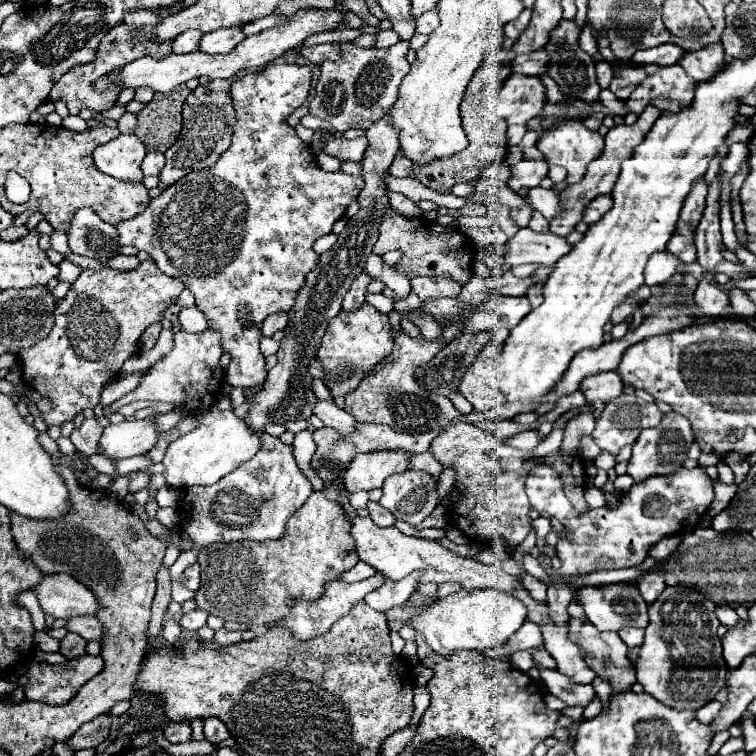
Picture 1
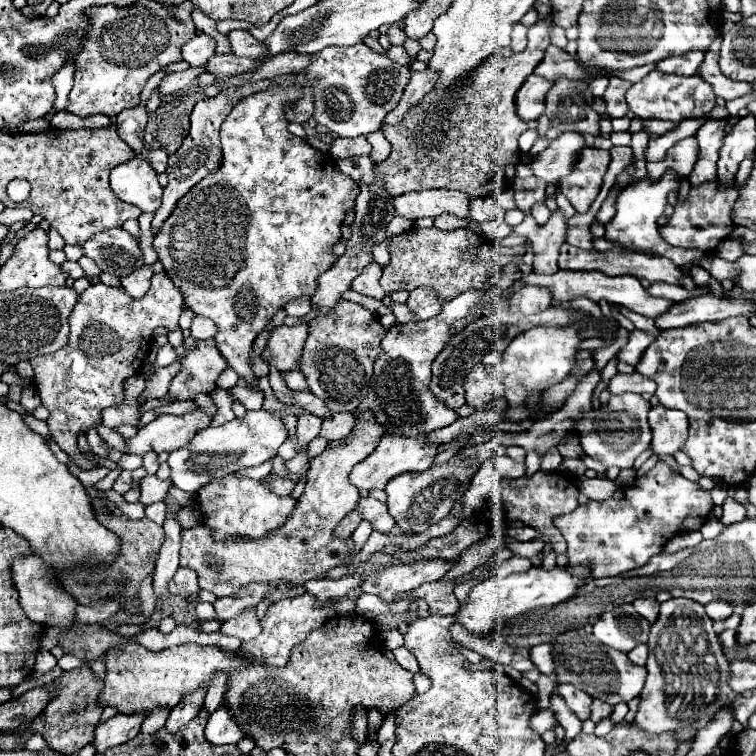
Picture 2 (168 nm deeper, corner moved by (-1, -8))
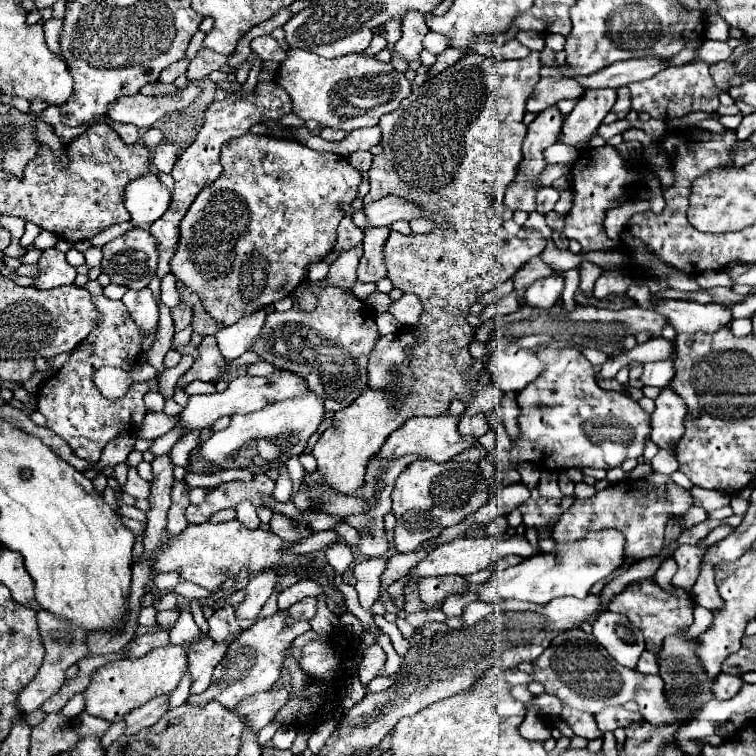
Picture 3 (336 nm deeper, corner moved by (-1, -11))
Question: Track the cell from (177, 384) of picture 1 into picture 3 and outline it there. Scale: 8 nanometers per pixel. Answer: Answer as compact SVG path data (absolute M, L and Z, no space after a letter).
M204 336L200 346L198 346L198 358L194 360L192 368L178 380L178 388L186 388L194 380L202 382L216 382L220 380L222 374L226 374L228 362L220 354L216 338L214 336Z

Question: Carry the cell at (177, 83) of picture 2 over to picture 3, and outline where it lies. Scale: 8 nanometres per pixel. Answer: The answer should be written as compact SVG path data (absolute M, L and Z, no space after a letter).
M202 48L202 50L196 54L196 58L190 62L190 68L188 68L188 72L186 72L186 78L188 78L190 82L198 82L198 80L206 78L210 72L220 70L220 66L228 64L228 60L230 60L230 56L222 56L222 54L218 54L218 52L212 52L212 50L208 50L208 48Z

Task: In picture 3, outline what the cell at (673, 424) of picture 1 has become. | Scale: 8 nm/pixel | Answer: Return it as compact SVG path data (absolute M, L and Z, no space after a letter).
M662 388L656 398L656 408L652 412L652 442L658 448L674 450L684 434L686 404L672 392L672 388Z

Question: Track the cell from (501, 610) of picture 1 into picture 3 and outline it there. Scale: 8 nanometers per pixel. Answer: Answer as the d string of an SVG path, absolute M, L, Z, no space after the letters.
M600 530L590 532L584 540L576 544L556 544L556 552L538 552L524 562L510 566L502 572L494 572L492 580L478 588L478 600L498 604L504 600L520 600L520 602L536 602L548 604L558 596L574 596L586 598L590 588L610 576L624 560L624 536L618 530Z

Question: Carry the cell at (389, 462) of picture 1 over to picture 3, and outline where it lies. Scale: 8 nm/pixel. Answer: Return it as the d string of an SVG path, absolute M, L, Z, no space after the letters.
M448 412L442 416L436 416L436 418L428 418L428 416L408 418L396 432L390 434L390 438L382 446L378 458L396 460L396 458L406 456L406 454L416 454L418 458L426 458L426 460L442 464L442 462L454 458L456 454L464 452L466 448L470 448L474 444L472 438L464 438L458 432L458 420L460 420L460 416L450 416Z

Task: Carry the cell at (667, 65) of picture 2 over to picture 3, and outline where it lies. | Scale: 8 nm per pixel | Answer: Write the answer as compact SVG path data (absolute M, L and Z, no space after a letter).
M728 38L726 42L714 42L714 40L702 40L700 48L696 50L696 58L694 62L702 60L706 64L716 64L716 62L722 62L726 60L726 56L730 56L730 52L742 44L742 38L740 40L734 40L734 38Z

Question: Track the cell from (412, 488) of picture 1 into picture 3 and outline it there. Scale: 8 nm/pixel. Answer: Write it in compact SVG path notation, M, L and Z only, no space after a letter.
M416 460L412 462L396 480L396 488L392 490L392 512L396 516L396 530L394 530L394 544L400 552L414 552L420 544L436 538L444 528L458 524L468 514L476 512L488 500L488 482L480 472L478 464L474 462L458 462L448 460L446 464L436 464L430 460Z

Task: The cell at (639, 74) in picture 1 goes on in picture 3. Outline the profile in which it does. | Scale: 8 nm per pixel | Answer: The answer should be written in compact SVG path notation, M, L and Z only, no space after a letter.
M618 88L616 94L618 94L618 98L616 98L616 104L614 104L612 112L606 116L606 124L614 122L614 120L622 120L630 112L630 90L628 88Z

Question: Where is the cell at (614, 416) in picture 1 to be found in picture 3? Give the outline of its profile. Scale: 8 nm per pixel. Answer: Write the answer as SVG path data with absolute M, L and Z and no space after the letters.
M542 348L540 358L546 362L546 372L518 392L520 406L520 440L512 450L494 448L490 462L496 470L516 468L518 462L532 462L546 470L562 468L616 468L628 458L640 458L650 430L650 414L626 394L602 390L595 380L592 364L574 348Z

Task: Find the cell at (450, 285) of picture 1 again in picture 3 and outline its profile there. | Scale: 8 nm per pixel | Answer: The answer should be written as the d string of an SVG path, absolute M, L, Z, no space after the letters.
M404 294L400 300L392 302L388 312L402 324L402 326L416 326L422 316L422 302L416 294Z

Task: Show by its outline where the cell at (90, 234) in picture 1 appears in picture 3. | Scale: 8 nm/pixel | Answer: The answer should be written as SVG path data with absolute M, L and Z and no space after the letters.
M132 228L130 232L110 240L108 244L104 244L102 254L104 254L102 272L106 272L114 284L122 284L122 286L132 288L132 290L142 290L156 276L158 250L156 250L156 240L148 230Z

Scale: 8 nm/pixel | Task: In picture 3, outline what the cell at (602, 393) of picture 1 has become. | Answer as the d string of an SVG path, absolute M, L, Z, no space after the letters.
M662 360L662 362L648 362L644 364L644 372L640 376L640 382L644 386L658 386L664 388L672 382L674 378L674 368L670 360Z

